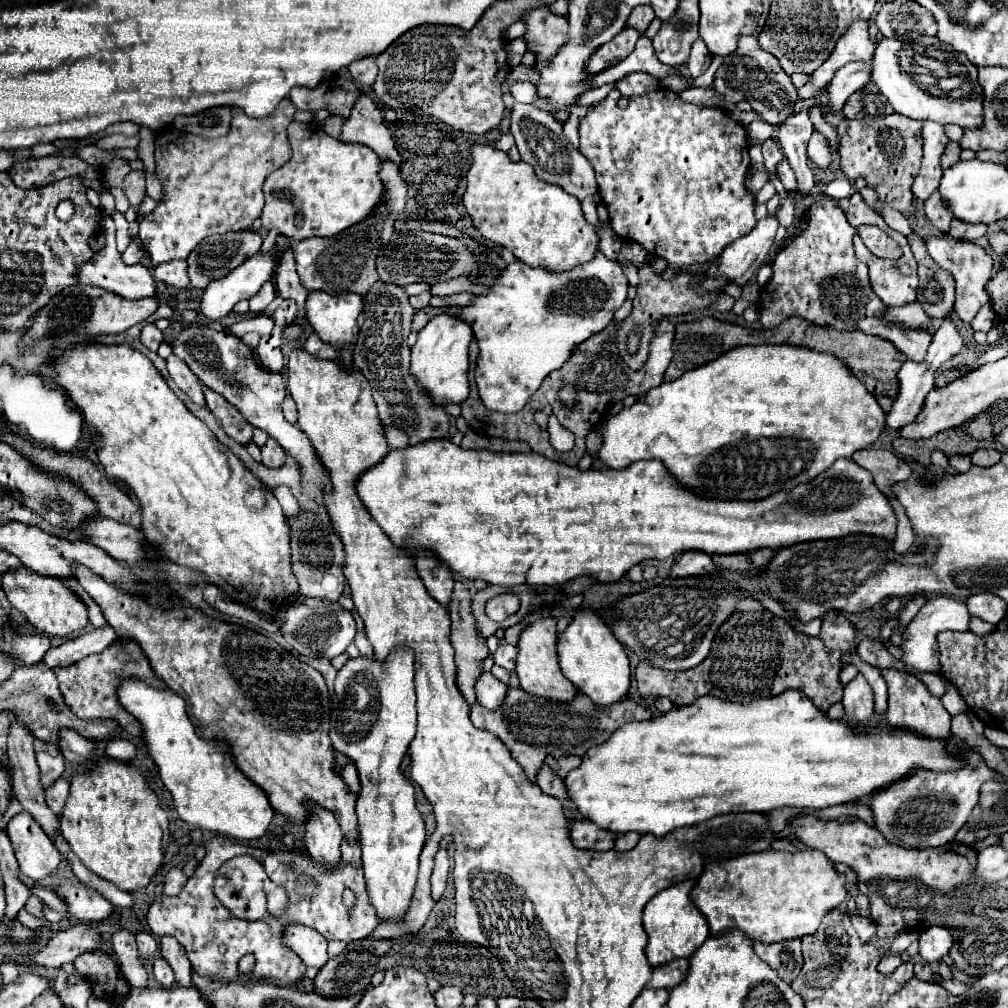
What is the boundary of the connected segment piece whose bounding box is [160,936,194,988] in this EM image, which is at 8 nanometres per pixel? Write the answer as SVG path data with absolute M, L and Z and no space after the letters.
M164 936L160 940L160 952L176 974L176 986L192 988L194 986L192 984L192 968L190 968L186 954L184 954L184 948L172 936Z

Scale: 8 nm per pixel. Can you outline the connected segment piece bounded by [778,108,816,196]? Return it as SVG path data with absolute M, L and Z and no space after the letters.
M802 108L796 116L786 118L778 132L778 142L782 146L784 156L788 158L790 166L792 166L792 170L796 172L798 190L804 192L802 196L808 196L808 192L816 184L814 174L808 166L808 156L806 156L806 146L808 146L812 132L814 132L814 126L808 118L806 108Z

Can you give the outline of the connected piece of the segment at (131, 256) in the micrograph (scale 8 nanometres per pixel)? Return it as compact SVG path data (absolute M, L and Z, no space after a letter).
M130 242L130 246L124 250L124 254L122 254L122 260L126 262L126 264L140 264L142 262L142 256L144 256L144 250L140 248L140 244L138 242Z

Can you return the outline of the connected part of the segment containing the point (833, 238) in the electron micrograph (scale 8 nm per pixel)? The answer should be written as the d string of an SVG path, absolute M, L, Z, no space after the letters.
M820 198L806 214L806 230L774 258L774 276L760 290L760 322L764 328L774 328L788 316L800 316L812 324L834 330L860 328L866 334L888 338L900 352L904 352L908 360L920 362L928 352L932 336L928 330L908 330L904 326L886 324L880 320L886 306L870 288L866 264L854 256L852 236L856 230L848 224L844 212L838 210L834 200Z

